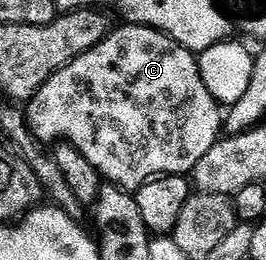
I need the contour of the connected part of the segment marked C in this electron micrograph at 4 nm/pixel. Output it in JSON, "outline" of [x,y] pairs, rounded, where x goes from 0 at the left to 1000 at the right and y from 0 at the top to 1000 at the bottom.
{"outline":[[[462,100],[440,119],[436,108],[410,115],[406,138],[380,165],[353,173],[353,188],[308,204],[308,219],[263,235],[248,265],[218,265],[218,281],[203,281],[203,296],[188,296],[188,312],[173,312],[173,327],[158,327],[158,342],[143,342],[143,358],[128,358],[128,373],[105,385],[98,454],[120,519],[147,550],[207,558],[237,542],[278,558],[278,573],[293,573],[293,588],[308,588],[308,604],[323,604],[323,619],[338,619],[338,635],[368,650],[380,692],[504,742],[538,704],[556,704],[605,673],[703,677],[718,665],[744,635],[744,619],[759,619],[759,604],[774,604],[774,585],[805,562],[816,535],[831,531],[835,412],[812,392],[789,342],[774,342],[774,312],[759,312],[752,277],[752,231],[726,200],[703,196],[680,165],[654,158],[635,135],[613,135],[605,119],[583,119],[575,104]]]}

